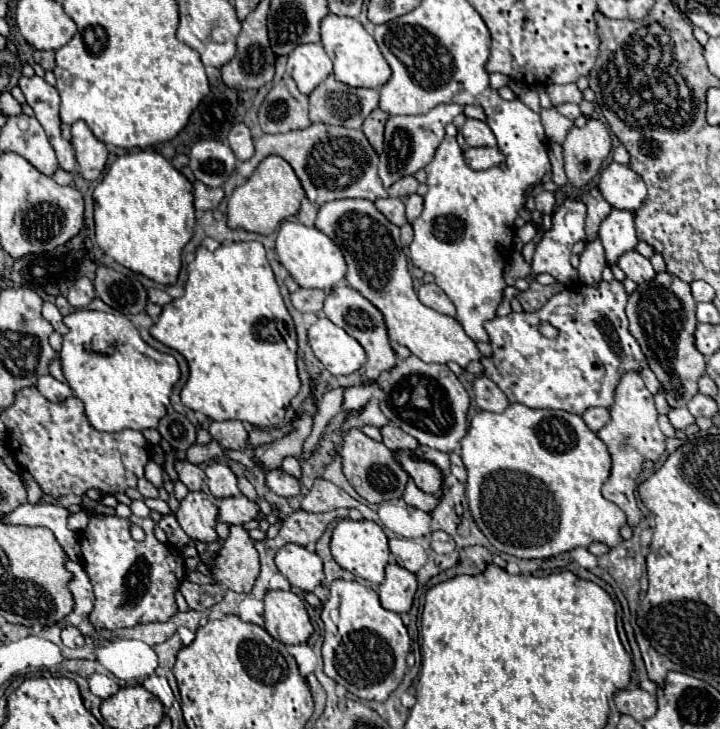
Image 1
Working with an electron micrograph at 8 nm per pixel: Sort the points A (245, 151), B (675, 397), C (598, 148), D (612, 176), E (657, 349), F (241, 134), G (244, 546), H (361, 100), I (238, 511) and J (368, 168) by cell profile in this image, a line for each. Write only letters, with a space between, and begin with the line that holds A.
A F
B E
C
D
G
H
I
J

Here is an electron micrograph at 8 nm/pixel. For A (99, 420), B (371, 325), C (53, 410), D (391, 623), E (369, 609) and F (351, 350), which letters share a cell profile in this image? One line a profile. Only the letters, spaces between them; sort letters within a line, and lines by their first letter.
A
B
C
D E
F

